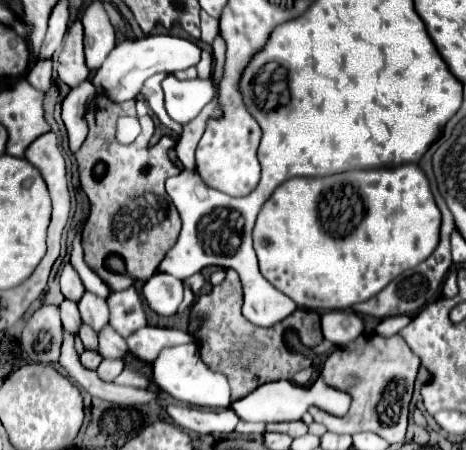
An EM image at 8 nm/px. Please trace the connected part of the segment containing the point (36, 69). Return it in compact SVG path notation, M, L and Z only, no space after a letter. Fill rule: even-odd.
M41 60L35 62L33 68L27 72L25 76L29 80L29 84L33 84L33 88L37 88L39 92L47 92L51 88L51 60Z

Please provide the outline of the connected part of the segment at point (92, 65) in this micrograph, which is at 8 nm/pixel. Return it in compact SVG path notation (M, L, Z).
M91 2L85 8L81 22L85 26L87 66L89 66L89 70L95 72L115 46L115 30L113 30L109 16L107 16L101 2Z

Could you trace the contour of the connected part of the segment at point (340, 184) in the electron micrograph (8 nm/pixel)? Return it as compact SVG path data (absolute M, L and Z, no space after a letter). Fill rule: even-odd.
M403 164L395 168L349 170L323 178L291 178L283 182L257 216L253 248L265 280L295 300L299 308L345 310L373 298L401 272L427 260L439 244L439 228L441 212L425 172L417 164Z

